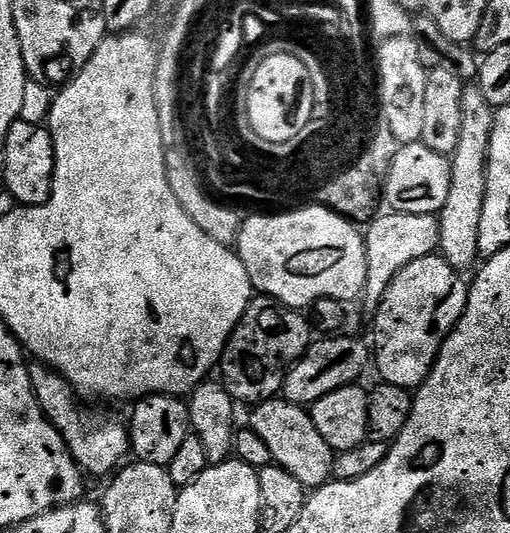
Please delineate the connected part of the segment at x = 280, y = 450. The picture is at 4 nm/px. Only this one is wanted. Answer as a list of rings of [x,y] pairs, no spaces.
[[[275,398],[257,405],[252,431],[264,438],[264,446],[268,446],[271,461],[284,469],[296,482],[300,482],[308,490],[317,490],[331,483],[334,475],[336,454],[320,438],[320,430],[312,422],[309,411],[305,407],[289,404],[284,398]]]

